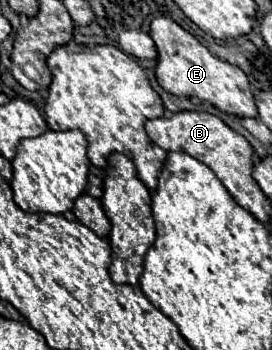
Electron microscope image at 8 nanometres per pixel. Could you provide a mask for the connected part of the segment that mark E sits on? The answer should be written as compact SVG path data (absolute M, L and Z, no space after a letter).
M156 17L150 23L148 33L156 45L156 79L164 91L178 97L198 97L212 103L222 113L234 113L238 117L256 117L254 95L250 91L248 77L236 65L214 57L202 43L198 43L188 31L184 31L170 17Z

